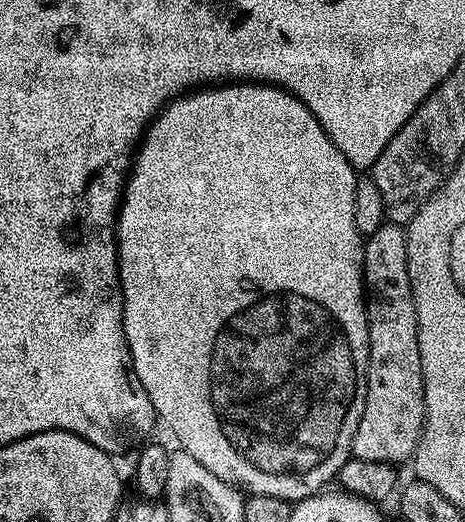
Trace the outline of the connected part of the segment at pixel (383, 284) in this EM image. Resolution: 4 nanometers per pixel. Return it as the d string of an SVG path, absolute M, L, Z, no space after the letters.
M388 220L382 221L382 223L382 226L375 227L370 234L368 231L367 237L364 239L363 276L365 277L365 315L367 316L367 328L369 329L369 370L365 374L365 403L363 404L363 412L359 416L359 424L355 428L352 457L359 460L371 460L372 462L398 464L397 462L405 462L408 458L410 461L416 455L417 445L425 427L425 363L419 356L417 317L415 316L417 295L415 288L411 284L411 276L409 275L409 267L407 266L409 243L405 237L405 226Z

